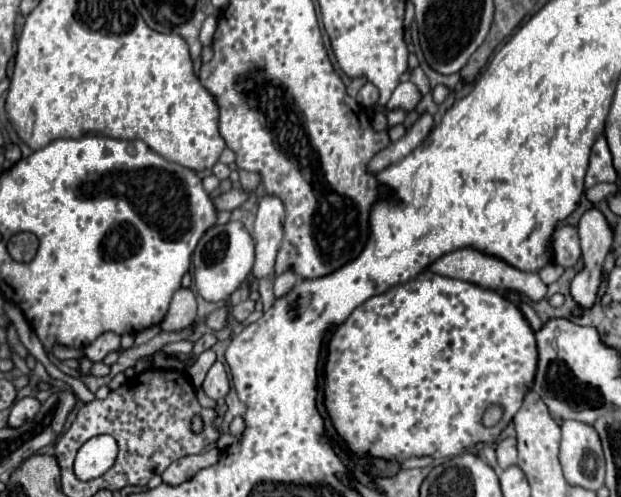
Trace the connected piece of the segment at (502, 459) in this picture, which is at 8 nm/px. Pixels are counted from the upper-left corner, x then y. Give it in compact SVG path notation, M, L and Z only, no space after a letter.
M505 438L497 444L497 462L501 468L509 468L517 464L517 448L515 448L515 438Z

